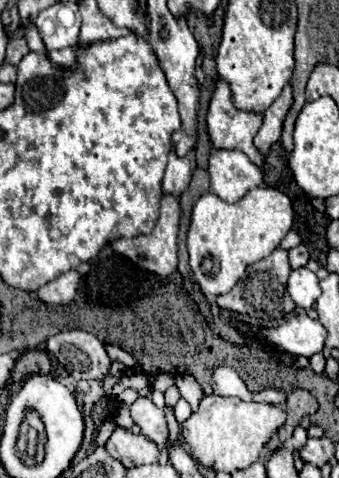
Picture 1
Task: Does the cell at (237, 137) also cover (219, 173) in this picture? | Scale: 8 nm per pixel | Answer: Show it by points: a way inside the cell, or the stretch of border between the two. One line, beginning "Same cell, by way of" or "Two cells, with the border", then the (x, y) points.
Two cells, with the border (213, 148), (231, 149), (244, 152), (248, 156), (248, 159), (250, 159), (250, 161), (252, 161), (252, 163), (256, 165), (256, 167), (261, 168)

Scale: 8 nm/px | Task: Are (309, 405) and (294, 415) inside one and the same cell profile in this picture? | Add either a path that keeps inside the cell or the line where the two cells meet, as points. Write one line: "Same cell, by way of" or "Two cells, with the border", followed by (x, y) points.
Same cell, by way of (301, 411)

